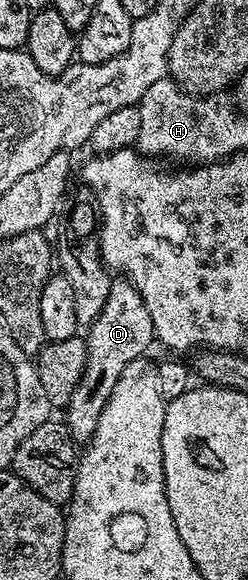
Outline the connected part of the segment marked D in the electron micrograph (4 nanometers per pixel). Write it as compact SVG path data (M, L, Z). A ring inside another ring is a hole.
M124 277L113 282L110 295L106 297L106 305L102 305L102 313L98 313L87 331L86 369L66 408L68 432L80 445L87 444L94 437L94 429L98 429L98 417L102 417L102 409L106 409L106 401L110 399L110 393L114 393L114 385L118 385L122 369L126 369L130 361L141 358L147 352L144 350L154 343L150 309L146 309L146 301L142 301L136 288Z

